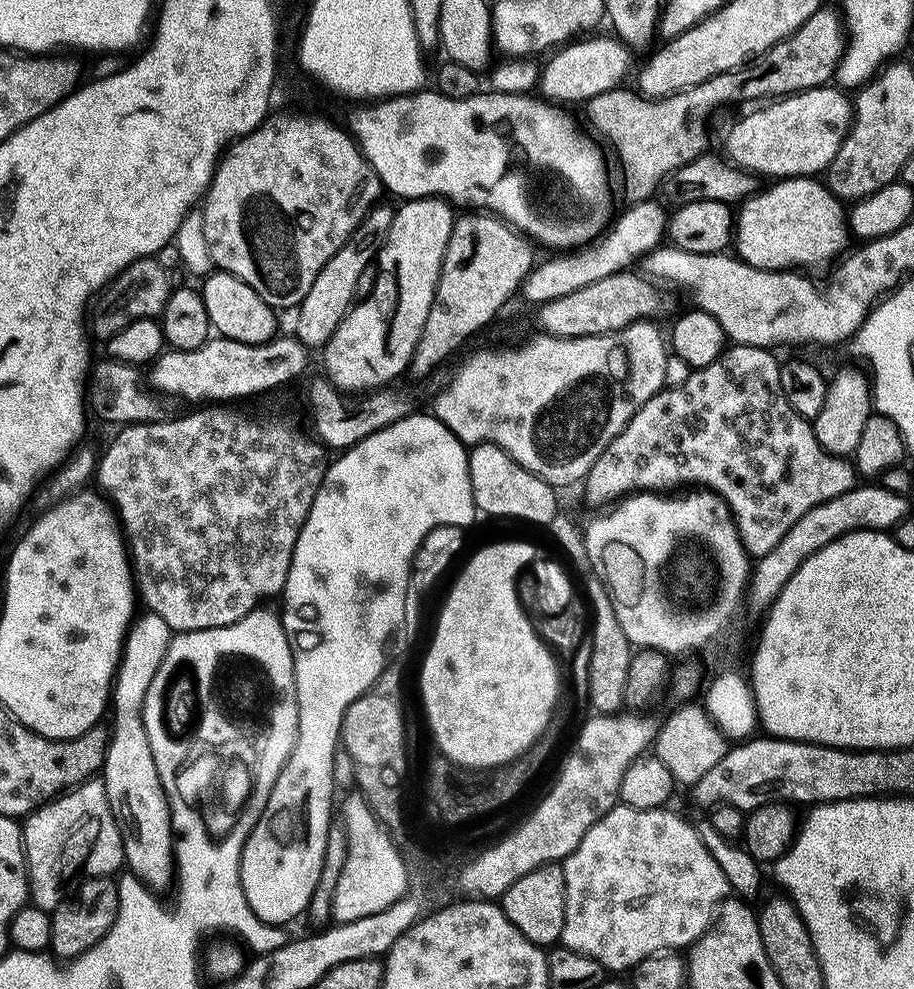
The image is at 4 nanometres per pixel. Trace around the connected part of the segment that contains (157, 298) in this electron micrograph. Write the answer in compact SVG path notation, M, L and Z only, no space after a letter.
M149 258L134 262L117 280L113 280L104 289L99 297L100 309L97 310L96 317L94 312L90 320L90 332L95 339L97 336L101 342L107 342L134 322L159 321L163 317L174 291L174 283L172 284L172 276L162 261L160 258Z

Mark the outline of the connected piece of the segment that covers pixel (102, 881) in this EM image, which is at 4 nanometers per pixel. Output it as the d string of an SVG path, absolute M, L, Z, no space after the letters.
M88 878L79 885L80 889L69 891L64 903L51 913L52 947L51 955L60 962L71 962L103 940L114 926L120 909L120 886L112 878Z

